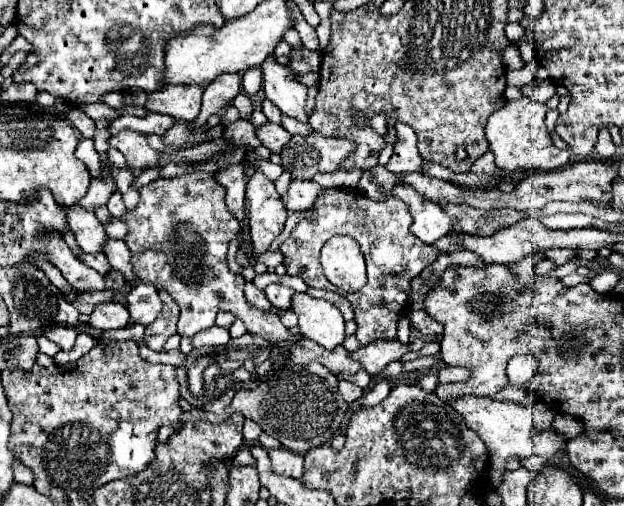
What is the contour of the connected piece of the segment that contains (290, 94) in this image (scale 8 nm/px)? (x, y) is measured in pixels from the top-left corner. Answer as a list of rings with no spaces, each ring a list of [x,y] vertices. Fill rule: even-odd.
[[[268,57],[260,67],[264,75],[264,95],[270,99],[284,115],[290,115],[302,123],[308,123],[308,115],[304,111],[308,87],[298,83],[286,65],[280,65],[276,57]]]

